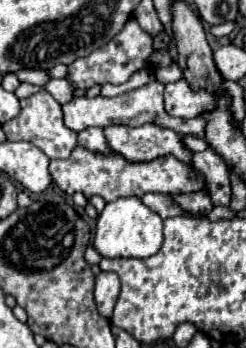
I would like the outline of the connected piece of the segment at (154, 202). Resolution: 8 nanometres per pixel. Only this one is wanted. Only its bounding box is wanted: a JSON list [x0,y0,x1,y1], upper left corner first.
[142,194,168,214]

